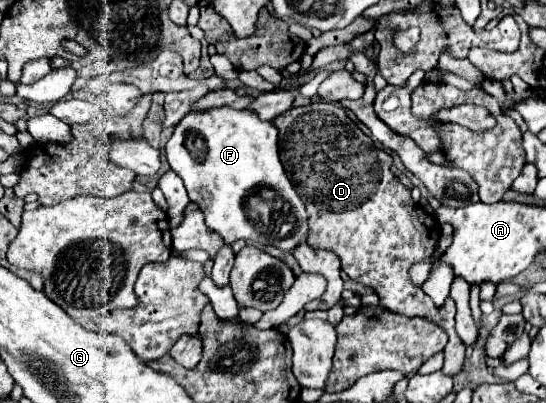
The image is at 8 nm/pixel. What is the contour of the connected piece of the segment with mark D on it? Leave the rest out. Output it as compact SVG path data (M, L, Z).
M311 103L311 105L305 105L305 107L291 107L289 111L277 115L277 117L273 119L273 125L279 129L279 155L281 155L281 163L283 163L285 171L287 171L287 175L289 175L293 187L297 187L297 193L301 195L301 199L303 199L303 203L305 203L305 207L307 207L307 213L310 216L309 235L307 238L310 247L313 249L327 249L327 251L333 251L333 253L339 257L339 261L341 261L341 269L343 269L353 281L359 281L359 283L363 283L363 285L367 285L367 287L373 287L373 289L377 291L377 295L379 295L379 305L381 305L383 309L389 309L389 311L393 311L393 313L401 313L401 315L407 315L407 317L423 317L423 319L427 319L427 321L431 321L431 323L443 327L443 329L447 331L447 335L449 335L449 343L447 343L447 347L445 347L445 351L443 351L443 353L445 353L445 365L443 365L441 371L447 373L447 375L455 375L455 373L463 367L463 361L465 361L465 345L463 345L463 341L459 339L459 335L455 333L455 303L453 303L453 299L447 299L447 303L445 303L441 309L437 309L437 307L433 305L431 297L427 297L421 289L417 289L417 287L411 285L409 275L407 275L407 271L409 271L409 267L411 267L413 263L417 263L417 261L421 261L421 259L425 259L427 255L433 253L435 243L437 243L437 239L439 239L439 223L437 223L437 219L435 219L433 215L429 215L427 211L423 213L423 211L419 209L419 205L417 205L417 203L413 201L413 197L411 197L411 191L395 177L395 173L391 173L391 165L393 165L391 155L385 153L385 151L381 151L381 149L377 149L375 143L373 143L373 139L371 139L369 133L365 131L365 127L363 127L361 123L353 121L353 119L349 117L349 113L347 113L341 105L337 105L337 103Z

